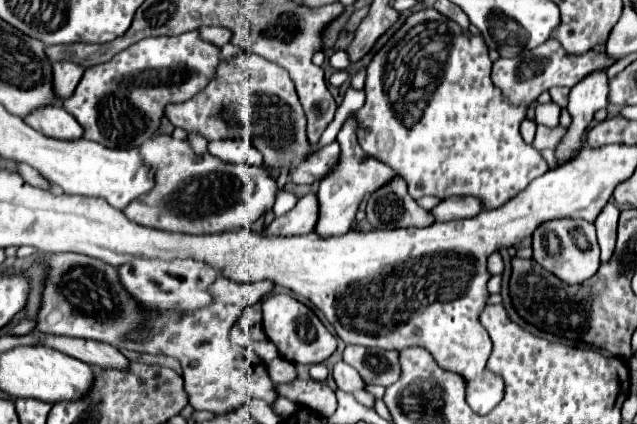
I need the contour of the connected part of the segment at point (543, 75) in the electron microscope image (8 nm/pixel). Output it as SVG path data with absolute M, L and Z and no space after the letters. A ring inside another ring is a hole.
M556 40L546 42L546 46L538 46L538 50L528 50L518 54L516 58L498 58L492 66L492 82L500 88L504 98L510 98L524 110L528 110L532 104L538 102L538 96L544 90L550 90L552 86L566 86L572 88L576 82L580 82L586 74L594 70L606 70L614 60L608 54L594 54L586 52L582 56L570 58L564 54L562 46Z

